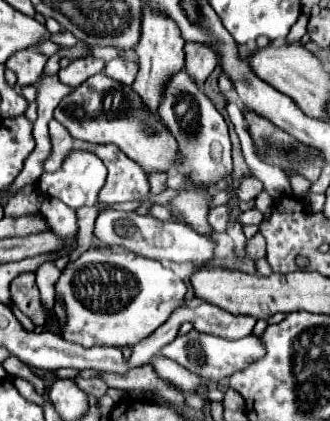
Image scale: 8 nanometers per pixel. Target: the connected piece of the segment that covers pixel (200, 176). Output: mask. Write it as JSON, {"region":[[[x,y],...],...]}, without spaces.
{"region":[[[186,69],[178,71],[178,75],[172,75],[172,79],[168,79],[166,95],[162,95],[162,107],[158,107],[158,113],[176,137],[178,147],[184,155],[182,163],[190,167],[190,177],[194,183],[204,181],[208,185],[216,185],[232,171],[228,125],[220,111],[214,107],[214,103],[200,89],[200,85],[194,83],[190,75],[186,75]]]}

